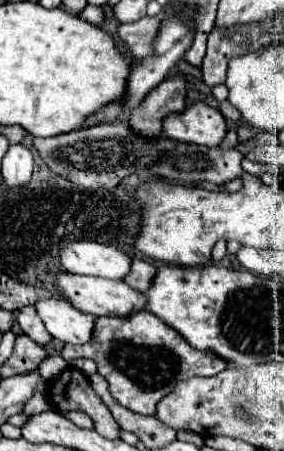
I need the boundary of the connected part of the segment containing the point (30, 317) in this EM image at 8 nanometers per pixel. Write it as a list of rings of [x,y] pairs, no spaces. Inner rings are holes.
[[[32,306],[20,308],[16,312],[16,322],[24,330],[24,334],[28,334],[34,342],[38,342],[38,344],[48,344],[50,342],[50,336],[46,334],[46,328],[44,328],[42,320],[36,316],[36,312],[34,312]]]

